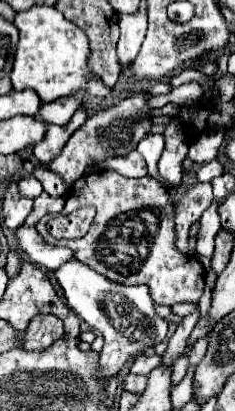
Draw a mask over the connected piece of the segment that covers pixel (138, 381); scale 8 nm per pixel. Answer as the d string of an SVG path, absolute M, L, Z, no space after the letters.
M128 373L124 377L124 381L122 381L122 387L124 387L124 391L142 395L142 391L146 389L146 375L132 375L132 373Z

